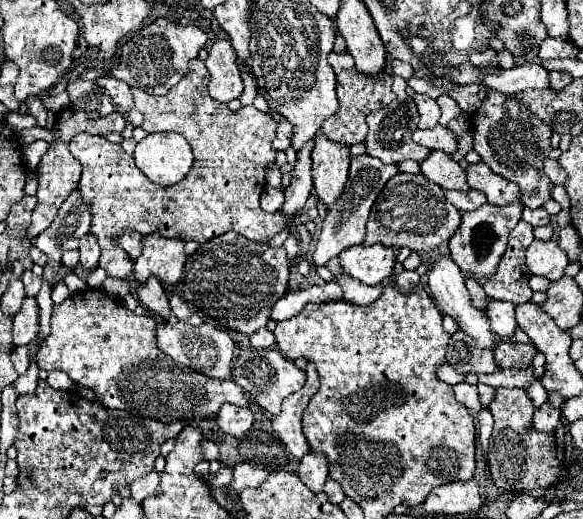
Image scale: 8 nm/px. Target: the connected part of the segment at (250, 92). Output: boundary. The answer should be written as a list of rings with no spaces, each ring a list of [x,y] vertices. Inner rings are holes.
[[[240,67],[240,72],[242,73],[244,82],[244,91],[242,91],[239,100],[242,106],[252,105],[252,103],[254,103],[254,98],[256,98],[258,94],[257,84],[254,83],[255,78],[251,76],[253,72],[251,69],[244,69],[244,67]]]

